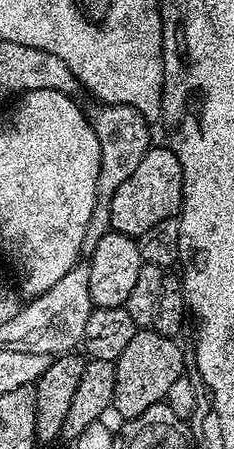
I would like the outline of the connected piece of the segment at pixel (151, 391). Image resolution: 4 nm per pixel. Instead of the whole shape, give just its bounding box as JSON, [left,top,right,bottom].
[111,329,184,420]

